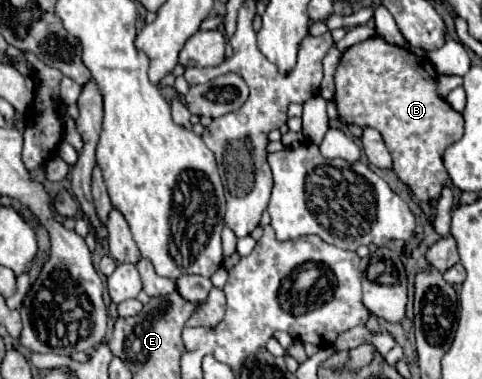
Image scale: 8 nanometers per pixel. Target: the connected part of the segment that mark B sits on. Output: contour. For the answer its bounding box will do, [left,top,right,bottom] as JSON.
[336,35,464,203]

